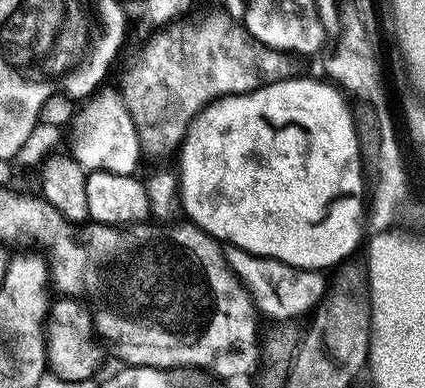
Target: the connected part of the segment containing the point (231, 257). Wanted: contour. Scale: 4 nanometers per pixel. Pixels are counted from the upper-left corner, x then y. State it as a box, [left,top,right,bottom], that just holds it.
[223,246,325,318]

